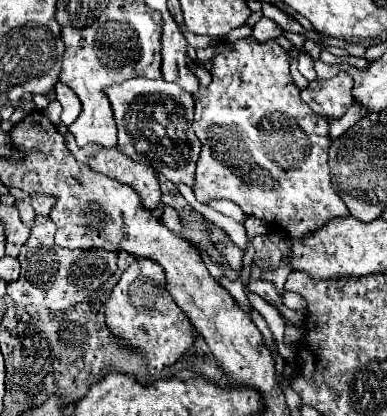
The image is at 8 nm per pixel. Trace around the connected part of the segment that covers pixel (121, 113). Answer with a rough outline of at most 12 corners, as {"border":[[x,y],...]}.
{"border":[[165,79],[105,87],[119,149],[193,187],[193,97]]}

